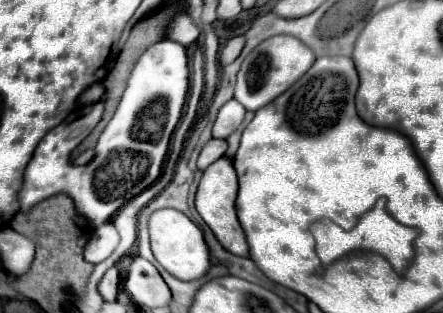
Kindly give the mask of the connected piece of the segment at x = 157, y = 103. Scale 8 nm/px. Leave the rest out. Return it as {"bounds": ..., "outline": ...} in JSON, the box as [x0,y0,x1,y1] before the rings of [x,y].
{"bounds":[19,40,187,226],"outline":[[[163,40],[145,50],[145,54],[137,60],[131,72],[117,112],[103,130],[95,146],[95,158],[89,164],[74,165],[71,162],[71,152],[77,148],[77,144],[81,144],[81,140],[85,140],[85,136],[91,134],[95,124],[101,120],[103,102],[89,106],[89,112],[85,116],[79,116],[73,122],[59,124],[39,142],[23,174],[25,184],[19,190],[21,212],[29,212],[41,200],[65,192],[73,198],[75,210],[89,218],[93,226],[111,220],[111,216],[125,202],[149,188],[161,174],[161,164],[165,160],[171,134],[181,118],[187,90],[187,50],[181,44],[173,40]]]}

